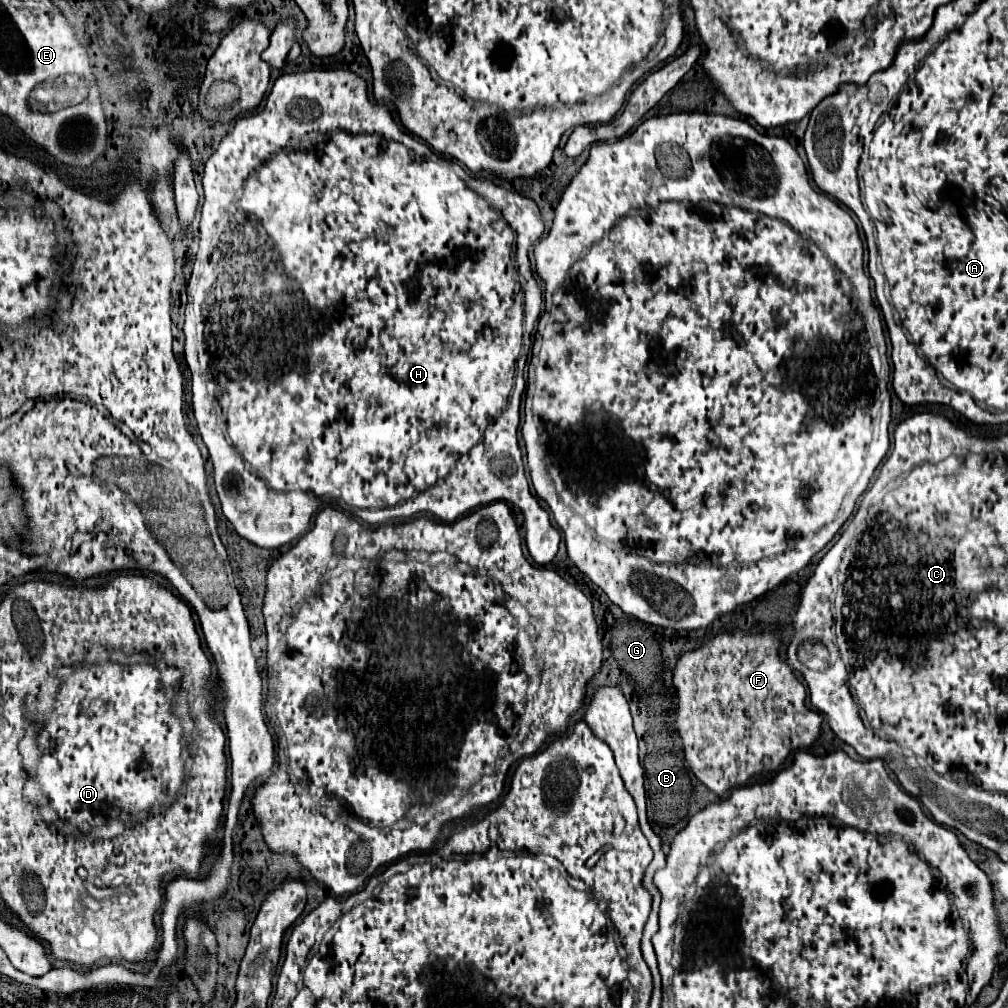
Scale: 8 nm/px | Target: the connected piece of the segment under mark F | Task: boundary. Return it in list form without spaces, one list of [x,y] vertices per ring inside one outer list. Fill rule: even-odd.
[[[718,634],[698,652],[684,654],[676,664],[676,726],[684,740],[686,760],[698,780],[718,796],[744,784],[750,776],[778,770],[792,752],[810,746],[820,732],[822,716],[804,706],[804,686],[778,658],[778,646],[780,640],[774,634]],[[738,706],[744,708],[736,712]],[[764,708],[768,712],[760,714]]]

